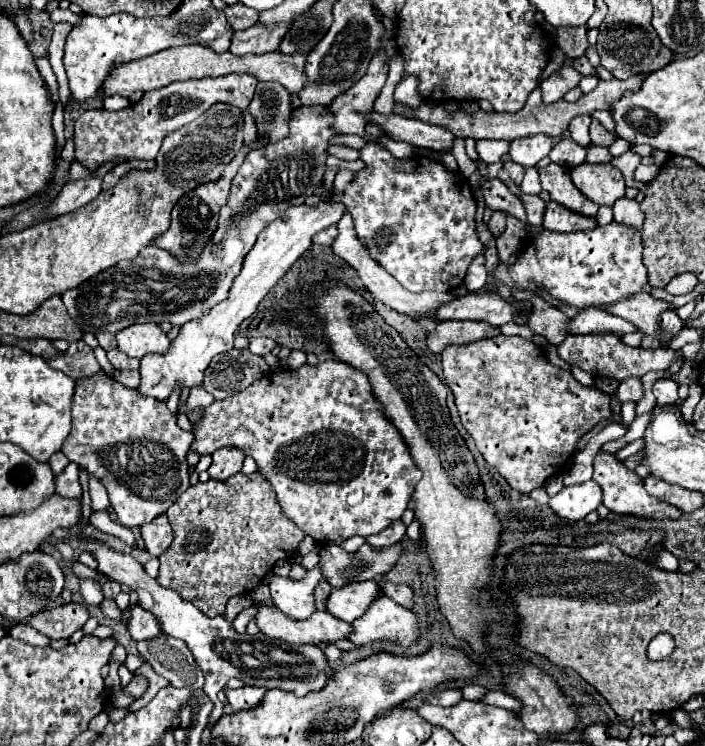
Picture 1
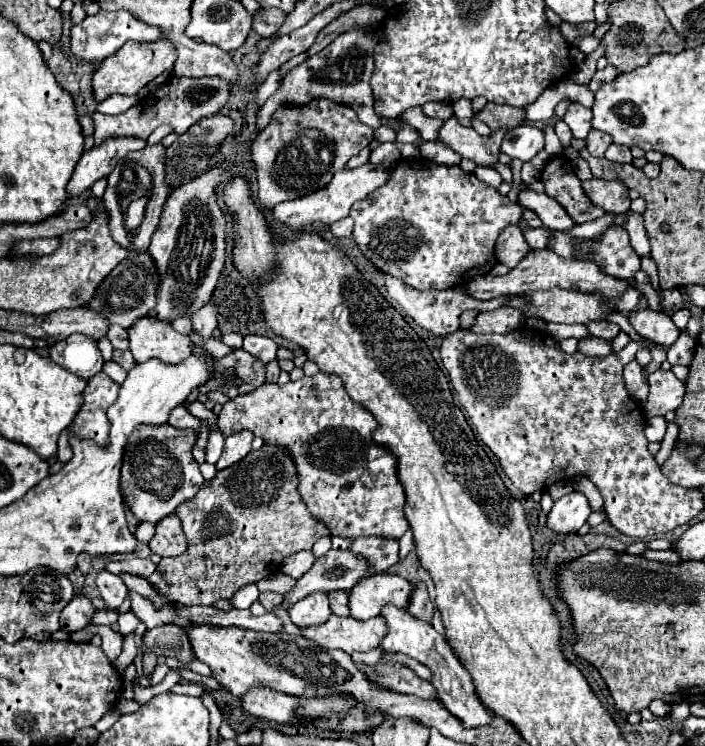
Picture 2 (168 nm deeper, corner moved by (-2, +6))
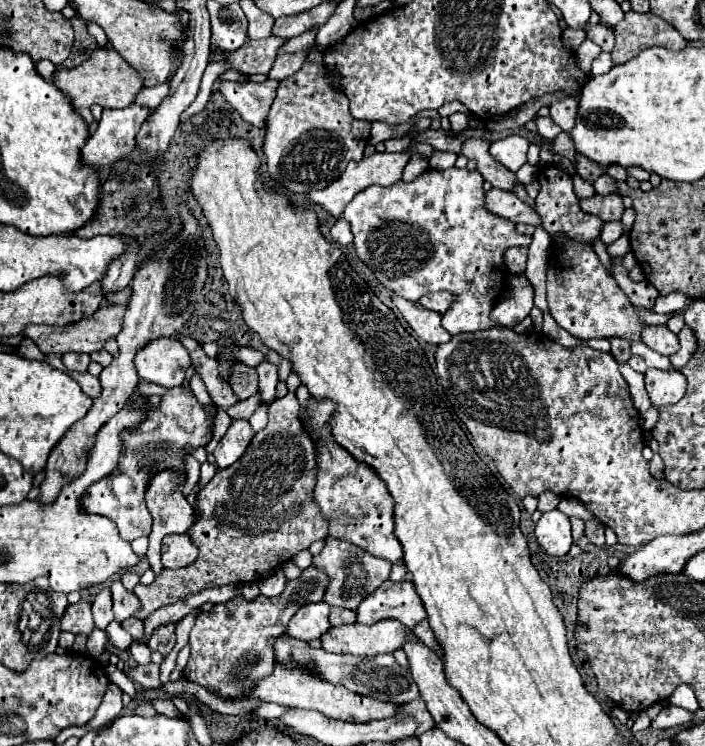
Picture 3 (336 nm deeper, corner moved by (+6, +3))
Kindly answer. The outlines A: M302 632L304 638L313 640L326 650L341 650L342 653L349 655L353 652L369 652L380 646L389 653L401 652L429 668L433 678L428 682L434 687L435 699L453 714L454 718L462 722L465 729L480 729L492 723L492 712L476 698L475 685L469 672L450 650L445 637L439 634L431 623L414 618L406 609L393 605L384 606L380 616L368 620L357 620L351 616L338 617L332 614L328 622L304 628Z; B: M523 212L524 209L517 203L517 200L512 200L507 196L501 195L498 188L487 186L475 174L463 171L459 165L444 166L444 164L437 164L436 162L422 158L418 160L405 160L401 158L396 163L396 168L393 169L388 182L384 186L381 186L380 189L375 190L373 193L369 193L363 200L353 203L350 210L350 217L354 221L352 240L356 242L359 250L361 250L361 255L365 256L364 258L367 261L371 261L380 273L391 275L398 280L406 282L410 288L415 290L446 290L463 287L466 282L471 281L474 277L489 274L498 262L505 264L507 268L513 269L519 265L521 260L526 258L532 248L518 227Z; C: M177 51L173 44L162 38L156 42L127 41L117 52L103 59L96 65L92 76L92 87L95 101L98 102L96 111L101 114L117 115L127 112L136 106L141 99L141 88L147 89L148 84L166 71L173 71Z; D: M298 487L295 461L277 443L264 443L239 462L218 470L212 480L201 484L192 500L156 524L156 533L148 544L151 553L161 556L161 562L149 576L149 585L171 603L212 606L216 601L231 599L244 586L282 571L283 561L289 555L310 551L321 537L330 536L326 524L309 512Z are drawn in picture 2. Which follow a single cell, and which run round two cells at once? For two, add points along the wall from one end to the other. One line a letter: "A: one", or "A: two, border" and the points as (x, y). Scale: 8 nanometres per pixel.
A: two, border (379, 616), (384, 619), (387, 626), (386, 634), (381, 640), (380, 645)
B: two, border (517, 227), (514, 224), (510, 224), (496, 237), (494, 253), (498, 261)
C: two, border (140, 94), (125, 95), (114, 93), (98, 103)
D: two, border (174, 512), (181, 524), (187, 548), (176, 556), (164, 556), (161, 559)

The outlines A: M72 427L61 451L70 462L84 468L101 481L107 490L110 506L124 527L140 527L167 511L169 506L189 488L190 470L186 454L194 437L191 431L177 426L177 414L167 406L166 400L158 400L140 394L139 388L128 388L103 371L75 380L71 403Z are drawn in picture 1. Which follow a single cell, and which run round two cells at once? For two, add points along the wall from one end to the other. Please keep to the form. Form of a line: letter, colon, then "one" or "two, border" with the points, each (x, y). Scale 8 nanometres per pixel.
A: one

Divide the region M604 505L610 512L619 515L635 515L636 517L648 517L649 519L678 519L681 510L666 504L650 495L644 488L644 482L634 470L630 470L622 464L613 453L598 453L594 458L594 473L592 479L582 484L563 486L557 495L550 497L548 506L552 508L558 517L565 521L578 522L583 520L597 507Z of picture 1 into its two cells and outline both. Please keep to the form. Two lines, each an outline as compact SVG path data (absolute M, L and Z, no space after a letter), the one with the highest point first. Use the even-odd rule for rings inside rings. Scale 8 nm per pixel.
M598 453L594 458L594 473L592 479L603 489L602 505L610 512L619 515L635 515L636 517L648 517L649 519L678 519L681 510L666 504L650 495L644 488L644 482L634 470L630 470L622 464L613 453Z
M593 479L582 484L563 486L557 495L550 497L548 506L565 521L578 522L602 505L603 489Z

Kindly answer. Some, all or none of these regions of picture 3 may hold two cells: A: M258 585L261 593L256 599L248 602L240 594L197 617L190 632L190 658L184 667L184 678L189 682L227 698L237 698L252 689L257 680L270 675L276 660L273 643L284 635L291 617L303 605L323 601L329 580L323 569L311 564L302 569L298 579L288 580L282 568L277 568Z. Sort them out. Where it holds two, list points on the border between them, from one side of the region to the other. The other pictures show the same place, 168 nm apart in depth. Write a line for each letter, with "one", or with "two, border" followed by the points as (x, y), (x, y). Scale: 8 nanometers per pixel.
A: two, border (288, 580), (284, 584), (282, 591), (275, 596), (268, 597), (260, 594)

